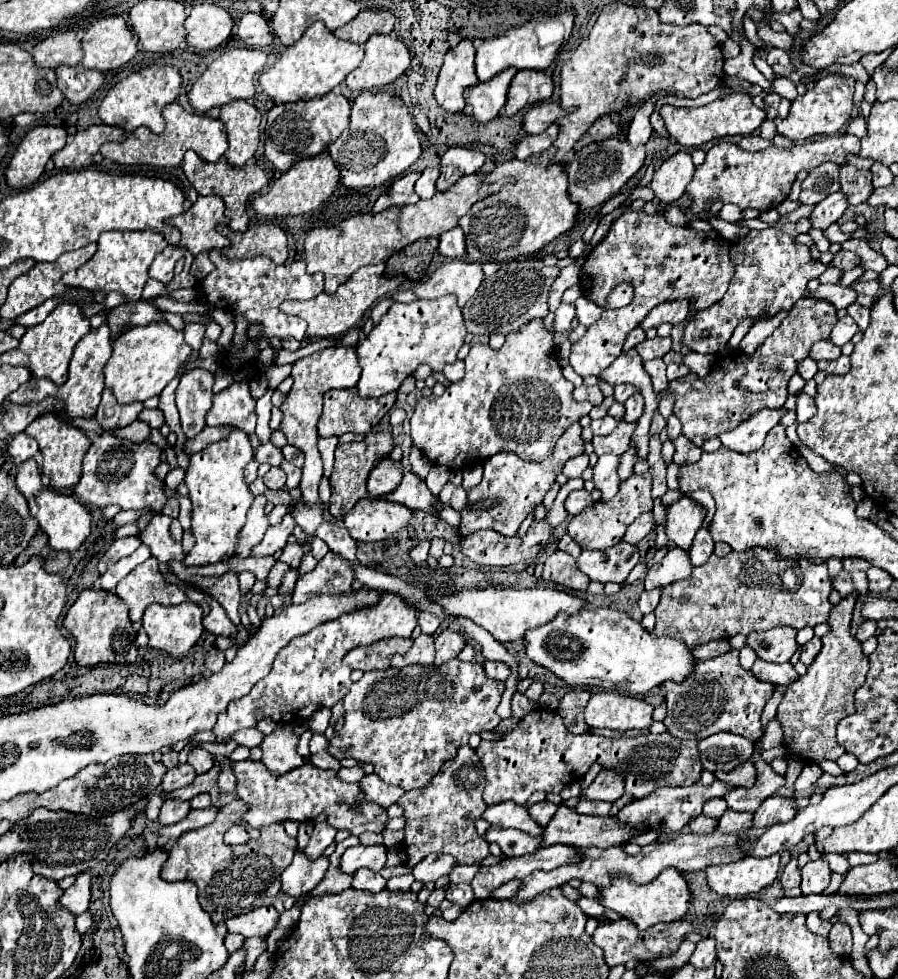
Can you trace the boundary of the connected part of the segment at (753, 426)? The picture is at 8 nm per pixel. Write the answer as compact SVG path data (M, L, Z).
M761 408L755 412L751 418L741 422L733 430L725 430L719 434L719 440L723 446L735 450L735 452L751 452L759 450L763 446L767 432L779 422L779 418L785 414L785 408L781 410L771 410L771 408Z

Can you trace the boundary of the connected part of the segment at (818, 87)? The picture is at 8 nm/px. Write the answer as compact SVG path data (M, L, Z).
M827 74L825 78L815 82L815 88L807 90L803 96L797 96L791 102L791 110L787 118L775 118L777 132L787 136L789 140L807 140L815 134L839 134L851 120L853 108L853 90L855 80L843 74Z

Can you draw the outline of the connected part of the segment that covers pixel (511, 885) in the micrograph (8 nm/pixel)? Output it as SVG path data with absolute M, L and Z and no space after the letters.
M512 880L503 886L495 889L491 897L497 900L510 899L520 888L520 880Z

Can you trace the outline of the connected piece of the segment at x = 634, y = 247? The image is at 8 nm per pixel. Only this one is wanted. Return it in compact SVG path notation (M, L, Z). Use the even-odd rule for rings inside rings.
M627 208L611 224L609 234L587 256L587 260L581 268L581 288L583 288L585 298L595 302L603 310L605 310L607 294L611 292L613 286L617 286L621 282L631 282L633 288L635 288L635 294L633 294L633 300L625 308L603 312L601 318L587 328L585 336L581 340L573 342L571 354L569 354L569 364L573 366L573 370L583 378L585 376L599 376L601 370L605 370L621 354L623 340L629 334L629 330L639 326L643 322L643 318L655 306L659 306L663 302L669 302L669 300L695 300L693 306L709 306L713 302L719 302L723 298L723 294L727 292L727 286L729 286L729 282L733 278L733 272L735 272L735 266L729 258L729 250L731 250L731 240L725 240L715 230L713 232L699 232L699 230L693 230L689 226L673 226L665 220L665 216L661 212L645 214L643 210Z

